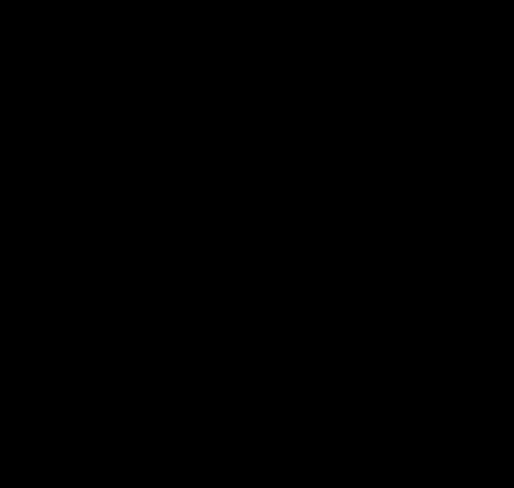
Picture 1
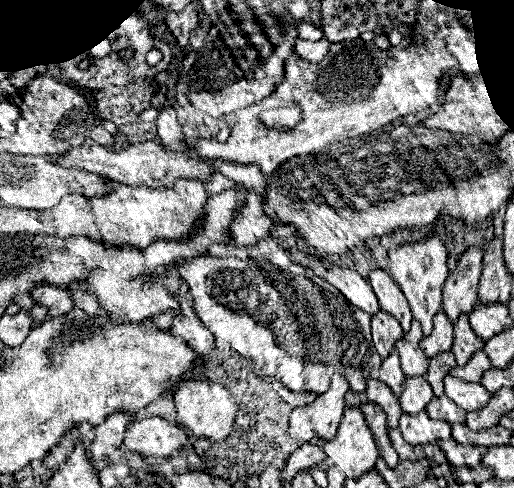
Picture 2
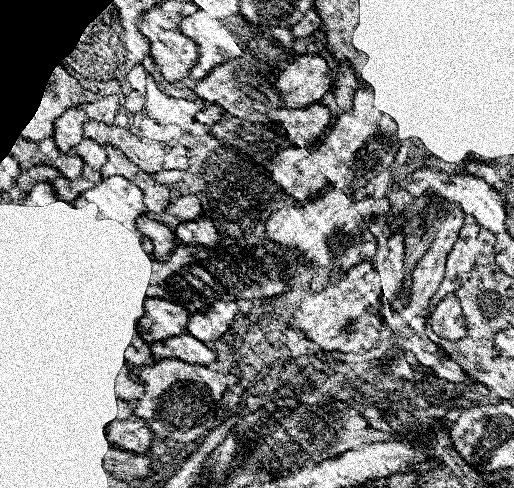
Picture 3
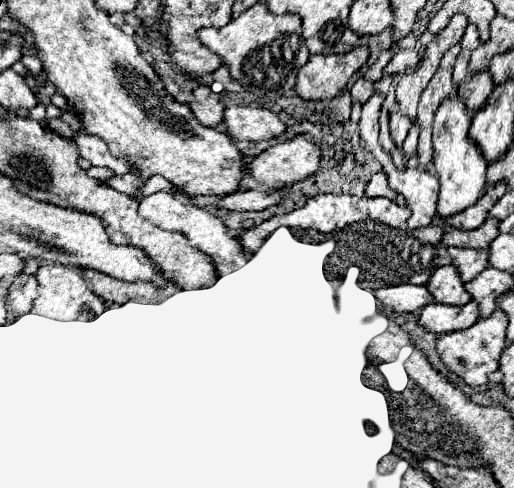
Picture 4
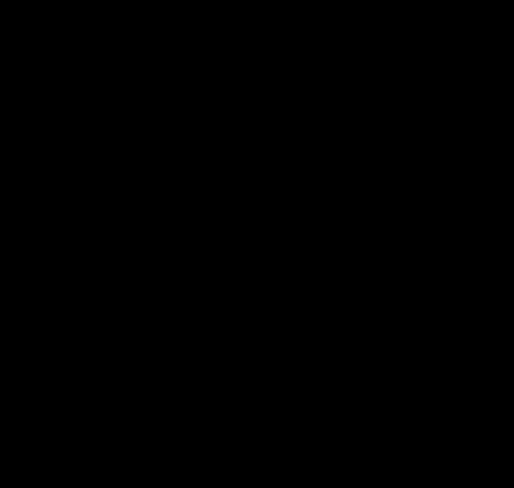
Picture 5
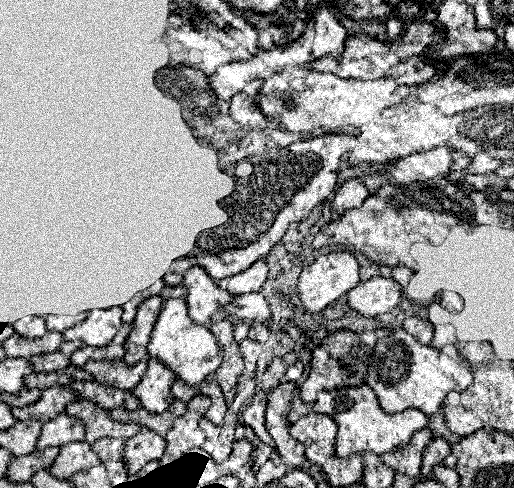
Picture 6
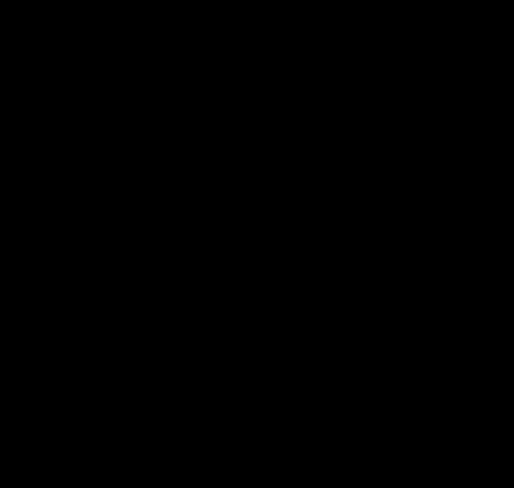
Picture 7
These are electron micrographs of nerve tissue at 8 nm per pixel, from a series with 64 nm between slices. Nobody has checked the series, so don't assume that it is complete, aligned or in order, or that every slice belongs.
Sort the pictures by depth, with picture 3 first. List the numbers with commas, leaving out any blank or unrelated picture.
3, 6, 2, 4

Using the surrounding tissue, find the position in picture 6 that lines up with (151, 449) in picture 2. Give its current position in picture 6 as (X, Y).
(380, 306)

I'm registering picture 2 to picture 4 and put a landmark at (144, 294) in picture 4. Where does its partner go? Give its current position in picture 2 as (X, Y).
(127, 161)

